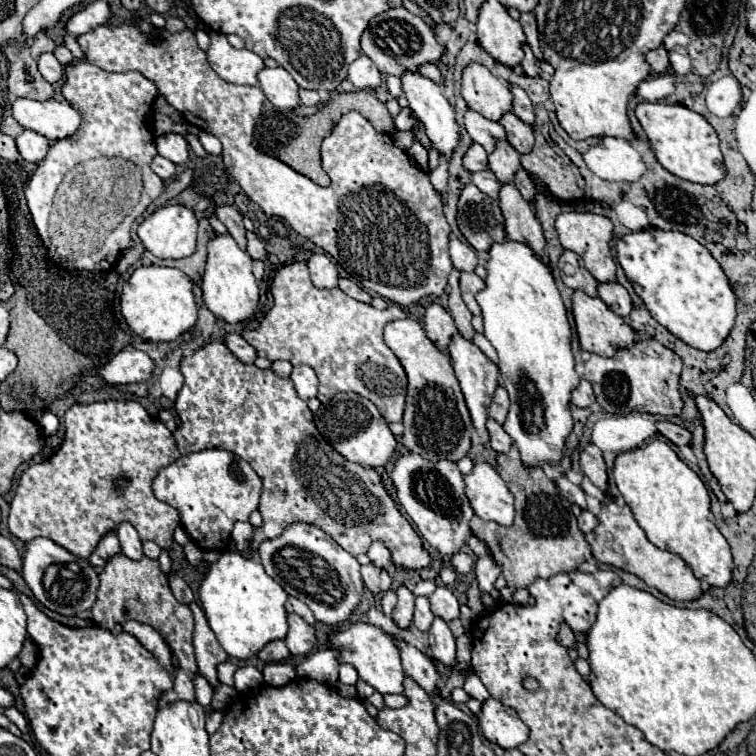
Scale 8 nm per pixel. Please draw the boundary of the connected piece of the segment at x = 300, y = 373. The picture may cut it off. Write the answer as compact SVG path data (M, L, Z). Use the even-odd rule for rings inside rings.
M294 366L290 378L296 384L296 392L302 400L314 398L318 394L318 376L310 366Z

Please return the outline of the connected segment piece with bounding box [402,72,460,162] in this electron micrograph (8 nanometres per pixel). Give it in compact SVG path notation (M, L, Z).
M406 72L402 76L402 88L404 88L404 94L408 96L408 104L414 112L414 116L424 124L424 130L426 130L426 136L430 138L432 148L450 162L454 150L460 144L460 126L456 122L452 104L442 94L442 88L436 86L432 80L424 78L420 72Z

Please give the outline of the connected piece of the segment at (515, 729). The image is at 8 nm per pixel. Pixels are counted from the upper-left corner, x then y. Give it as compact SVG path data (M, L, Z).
M494 698L484 702L478 720L484 738L504 750L516 748L528 740L528 726L516 716L512 708Z

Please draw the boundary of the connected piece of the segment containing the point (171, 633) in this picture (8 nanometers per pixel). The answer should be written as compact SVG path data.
M124 554L114 556L104 572L100 574L98 598L92 606L92 618L100 628L112 630L116 624L126 620L140 620L160 630L170 650L176 654L178 670L174 674L174 688L160 698L160 704L174 704L174 700L196 700L194 696L194 676L198 676L198 666L194 658L192 632L194 632L194 616L186 604L180 604L168 586L168 576L160 570L158 560L142 558L140 562L130 560Z

